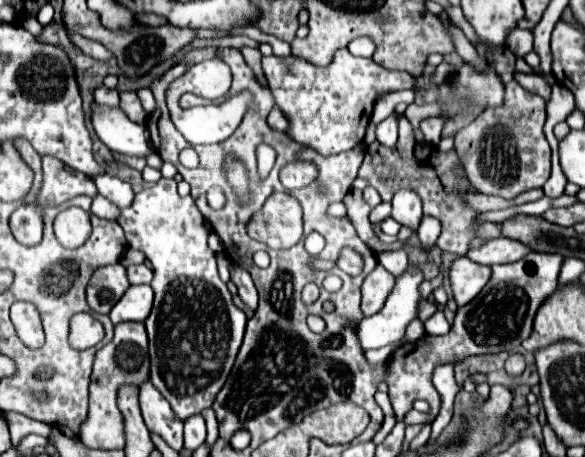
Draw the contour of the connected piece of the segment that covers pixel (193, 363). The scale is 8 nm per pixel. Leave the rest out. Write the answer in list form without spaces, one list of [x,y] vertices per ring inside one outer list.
[[[160,178],[152,188],[136,194],[132,206],[122,210],[118,224],[126,234],[128,246],[142,250],[152,264],[154,278],[150,286],[154,290],[154,306],[144,322],[150,340],[150,382],[170,402],[174,414],[184,422],[196,412],[210,408],[216,394],[224,386],[242,344],[246,314],[232,304],[232,296],[218,276],[216,256],[208,248],[210,230],[206,228],[204,216],[198,212],[192,196],[180,198],[176,192],[176,180]]]

